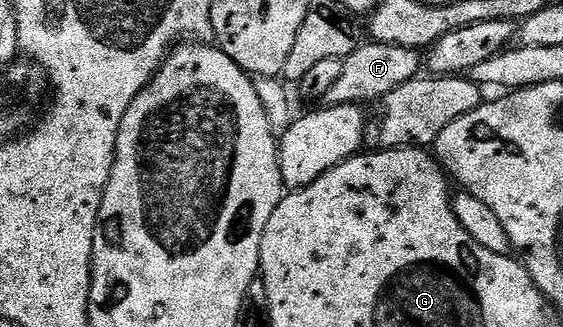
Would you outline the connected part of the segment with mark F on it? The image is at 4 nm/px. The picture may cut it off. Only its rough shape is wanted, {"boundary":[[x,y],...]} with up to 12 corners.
{"boundary":[[363,42],[325,102],[381,101],[419,78],[415,48]]}

